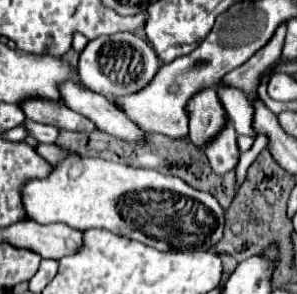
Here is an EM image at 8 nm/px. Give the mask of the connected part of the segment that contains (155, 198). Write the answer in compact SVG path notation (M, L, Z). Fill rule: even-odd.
M64 159L48 179L24 185L22 203L38 223L66 223L78 231L100 227L158 251L208 251L224 235L224 209L210 193L192 189L178 177L104 159Z

